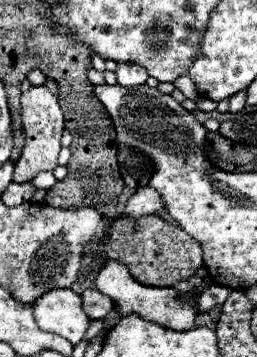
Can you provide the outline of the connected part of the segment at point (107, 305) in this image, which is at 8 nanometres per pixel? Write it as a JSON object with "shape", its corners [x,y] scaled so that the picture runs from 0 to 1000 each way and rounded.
{"shape":[[[339,812],[319,824],[319,838],[331,846],[323,863],[358,896],[412,888],[444,860],[436,838],[377,812]]]}

